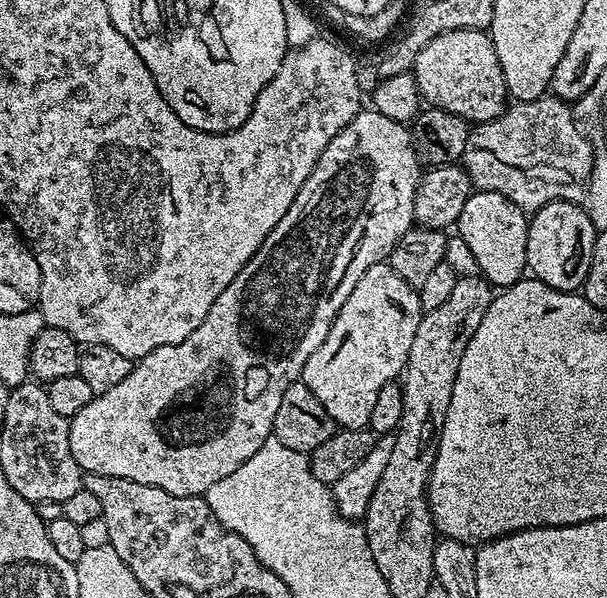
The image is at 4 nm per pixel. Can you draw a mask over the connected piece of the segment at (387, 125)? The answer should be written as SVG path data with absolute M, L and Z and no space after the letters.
M372 109L358 111L343 130L331 137L331 145L323 149L311 177L303 181L299 197L295 197L295 201L291 201L291 209L283 213L283 221L279 221L279 225L271 229L267 241L259 245L259 249L253 254L251 261L243 265L235 281L231 281L231 285L227 285L227 289L223 289L223 293L215 297L215 305L211 305L211 313L203 317L203 325L199 325L199 329L195 329L195 333L191 333L191 337L182 343L163 345L147 353L147 357L136 360L131 373L127 373L127 377L123 377L119 385L107 389L101 395L94 395L83 409L69 419L71 457L75 457L82 472L123 477L127 481L139 481L139 485L155 485L155 489L163 489L172 495L204 496L205 491L211 489L211 485L215 485L215 481L235 473L239 465L255 457L255 453L259 453L259 445L266 443L273 434L275 413L279 409L279 401L283 401L283 393L287 393L287 385L300 380L301 371L307 365L307 357L311 357L311 353L315 353L315 349L323 345L339 309L343 309L343 301L347 301L347 297L351 297L351 289L359 285L359 277L363 277L363 273L367 273L371 265L388 260L389 254L393 252L393 247L403 237L403 233L407 233L410 227L414 226L415 189L422 174L423 164L413 145L410 128L406 124L391 121L391 117L383 117L383 113Z

